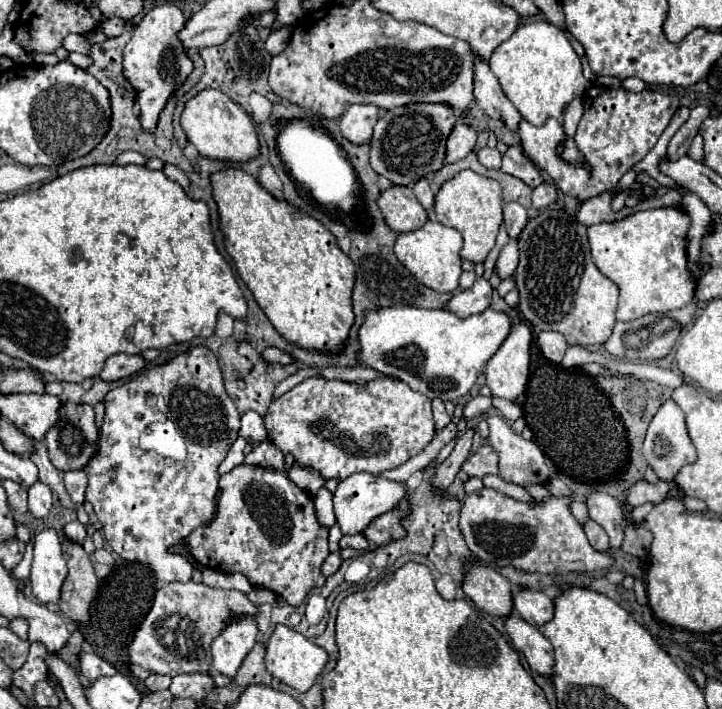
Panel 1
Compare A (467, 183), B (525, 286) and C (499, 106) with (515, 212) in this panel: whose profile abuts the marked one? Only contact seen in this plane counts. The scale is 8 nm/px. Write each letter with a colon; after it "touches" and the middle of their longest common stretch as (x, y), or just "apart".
A: touches (502, 213)
B: touches (524, 226)
C: apart

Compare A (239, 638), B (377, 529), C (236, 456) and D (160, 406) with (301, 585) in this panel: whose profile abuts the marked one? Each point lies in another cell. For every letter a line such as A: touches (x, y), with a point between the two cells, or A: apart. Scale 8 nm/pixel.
A: apart
B: apart
C: touches (231, 469)
D: touches (214, 511)

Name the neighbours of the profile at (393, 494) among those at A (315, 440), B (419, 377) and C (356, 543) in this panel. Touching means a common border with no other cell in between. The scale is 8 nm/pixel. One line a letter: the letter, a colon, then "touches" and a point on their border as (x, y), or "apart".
A: touches (361, 471)
B: apart
C: touches (352, 534)

